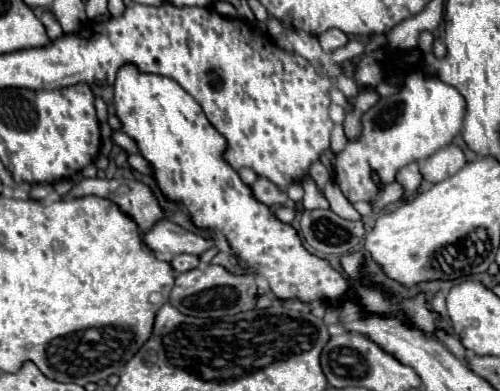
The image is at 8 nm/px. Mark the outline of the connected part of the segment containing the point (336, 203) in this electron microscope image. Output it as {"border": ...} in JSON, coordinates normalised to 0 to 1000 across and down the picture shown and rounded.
{"border":[[[652,471],[648,496],[660,517],[660,537],[672,542],[680,558],[692,563],[720,563],[720,547],[708,537],[708,527],[688,506],[688,496],[680,491],[680,481],[672,481],[672,471]]]}

